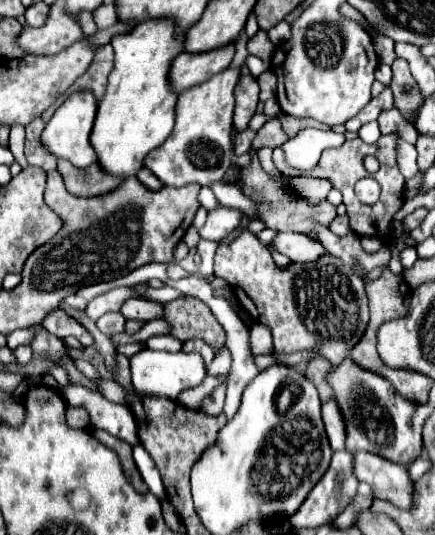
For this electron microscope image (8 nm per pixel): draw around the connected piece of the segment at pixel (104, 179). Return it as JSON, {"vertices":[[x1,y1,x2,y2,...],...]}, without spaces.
{"vertices":[[58,160,58,172,64,178,64,186,74,196,84,196,84,198,106,194,122,184,122,178,104,174,98,164,92,164,84,170,78,170,76,166,72,166,66,160]]}

